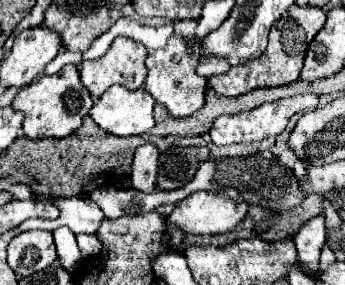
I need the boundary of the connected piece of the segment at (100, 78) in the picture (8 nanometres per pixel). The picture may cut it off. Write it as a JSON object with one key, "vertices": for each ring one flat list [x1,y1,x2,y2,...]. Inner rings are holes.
{"vertices":[[116,37,104,57,80,65,80,77,94,99,102,97,102,93,116,83,128,89,140,89,148,73,144,59,146,47,142,43]]}

